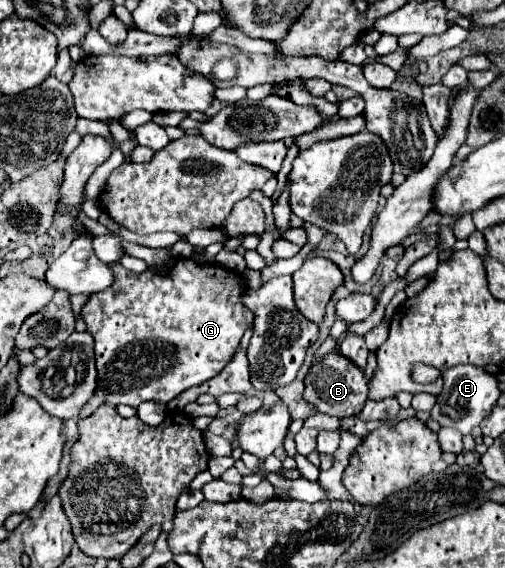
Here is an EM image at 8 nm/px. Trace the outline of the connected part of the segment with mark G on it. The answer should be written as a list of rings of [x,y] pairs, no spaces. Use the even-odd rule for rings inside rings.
[[[180,258],[166,272],[146,268],[144,272],[136,274],[118,262],[110,264],[110,270],[114,274],[110,288],[92,294],[82,306],[86,332],[90,332],[96,342],[96,394],[104,394],[106,404],[110,406],[128,404],[136,408],[146,400],[168,404],[184,390],[200,386],[220,374],[238,350],[244,332],[252,328],[254,314],[242,302],[246,292],[244,278],[218,264],[200,264],[188,258]]]

